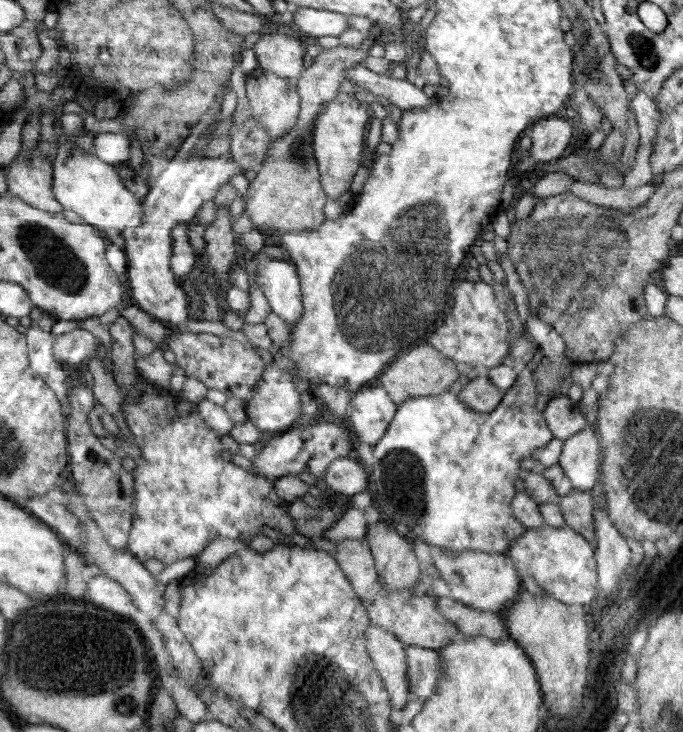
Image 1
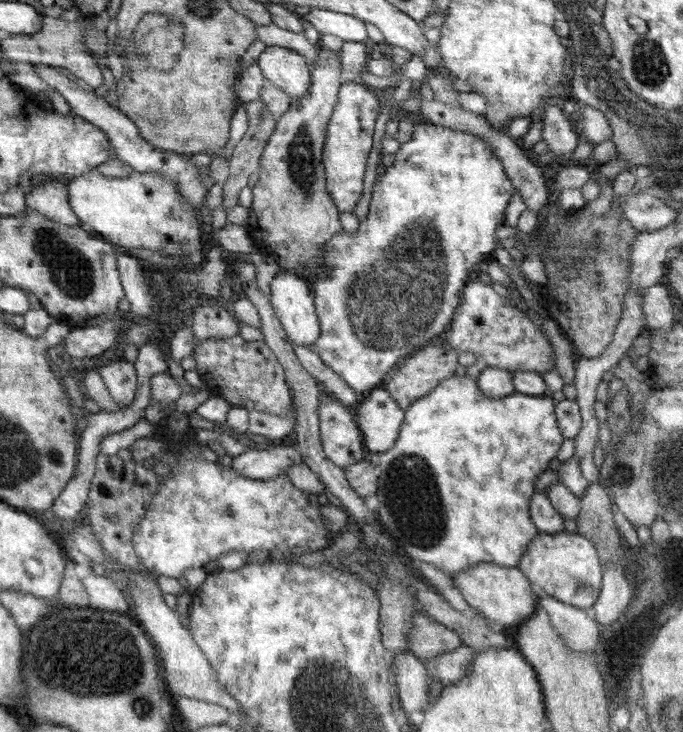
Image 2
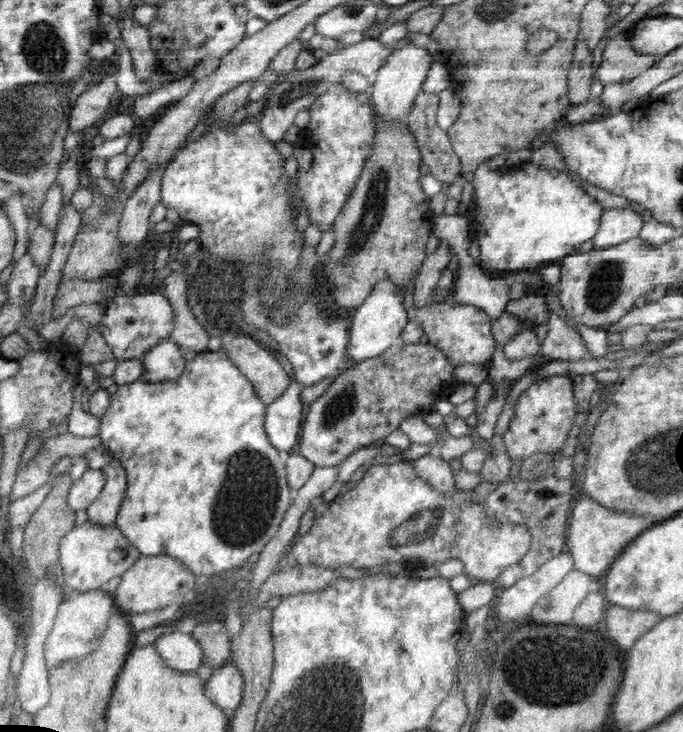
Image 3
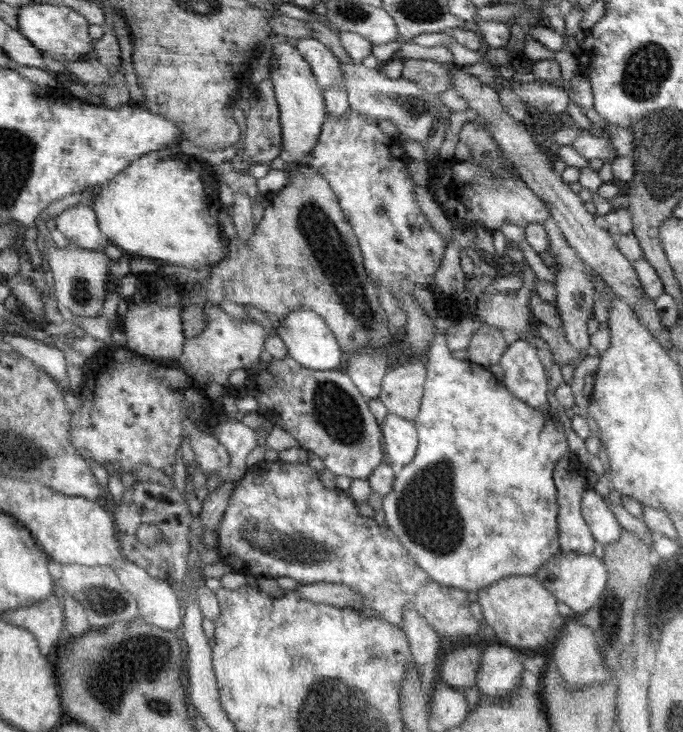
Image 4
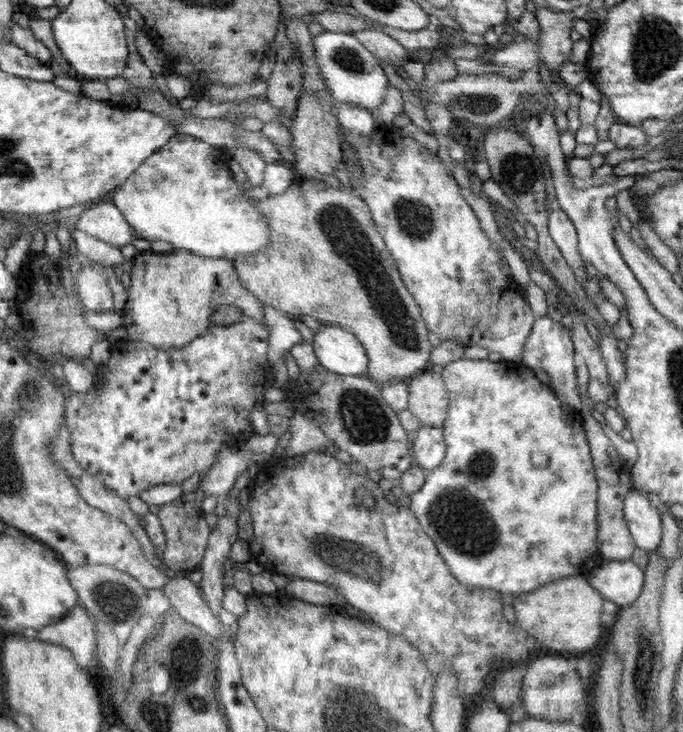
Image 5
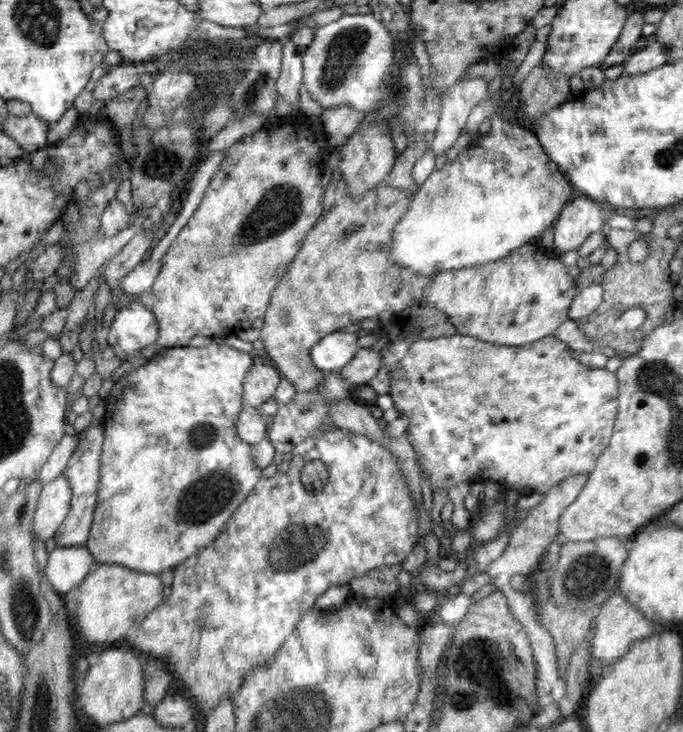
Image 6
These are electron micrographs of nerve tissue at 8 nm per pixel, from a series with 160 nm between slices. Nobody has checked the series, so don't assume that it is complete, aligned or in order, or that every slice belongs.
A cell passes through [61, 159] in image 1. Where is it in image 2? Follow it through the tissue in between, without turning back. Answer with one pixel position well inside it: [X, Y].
[148, 213]

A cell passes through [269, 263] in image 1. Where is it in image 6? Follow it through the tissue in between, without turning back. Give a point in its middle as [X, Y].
[331, 353]

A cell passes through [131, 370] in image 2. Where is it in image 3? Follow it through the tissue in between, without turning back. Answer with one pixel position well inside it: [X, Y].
[543, 413]

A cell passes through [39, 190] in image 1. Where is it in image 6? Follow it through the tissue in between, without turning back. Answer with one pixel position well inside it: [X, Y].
[579, 218]

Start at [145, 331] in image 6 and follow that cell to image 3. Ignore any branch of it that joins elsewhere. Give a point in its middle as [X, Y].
[163, 362]

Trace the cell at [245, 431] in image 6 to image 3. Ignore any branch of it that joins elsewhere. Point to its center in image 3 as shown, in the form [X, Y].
[282, 417]

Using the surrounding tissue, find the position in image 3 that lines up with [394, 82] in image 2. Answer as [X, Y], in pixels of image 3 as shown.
[298, 74]

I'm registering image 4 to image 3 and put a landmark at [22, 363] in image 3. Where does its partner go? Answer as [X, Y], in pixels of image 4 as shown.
[653, 386]

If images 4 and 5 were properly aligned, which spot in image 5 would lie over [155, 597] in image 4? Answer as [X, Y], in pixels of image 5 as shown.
[175, 594]

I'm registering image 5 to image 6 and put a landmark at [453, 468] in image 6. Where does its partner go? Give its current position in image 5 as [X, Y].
[221, 480]

